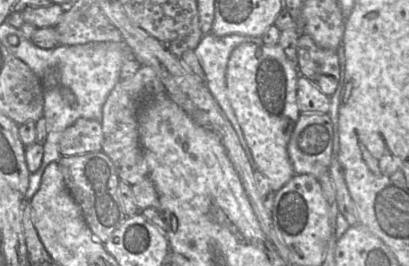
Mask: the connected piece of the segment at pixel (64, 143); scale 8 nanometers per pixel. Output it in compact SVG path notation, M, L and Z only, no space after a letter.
M78 119L63 132L59 141L62 156L100 152L104 134L99 120Z

